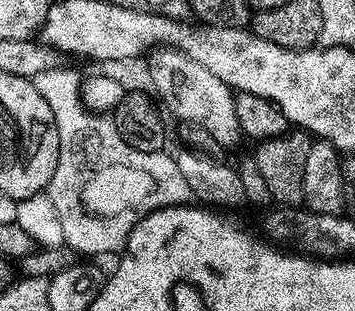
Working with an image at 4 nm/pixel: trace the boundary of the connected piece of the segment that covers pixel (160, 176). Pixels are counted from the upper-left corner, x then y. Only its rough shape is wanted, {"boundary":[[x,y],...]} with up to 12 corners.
{"boundary":[[81,74],[34,79],[54,111],[47,187],[64,244],[116,253],[187,205],[175,156],[135,149],[80,103]]}

